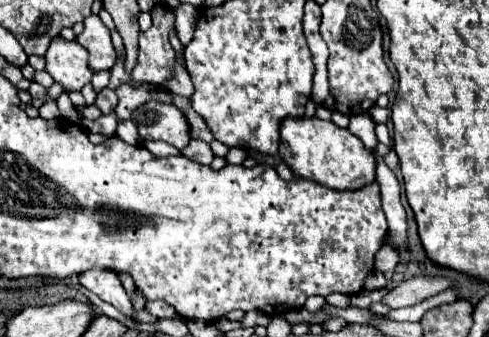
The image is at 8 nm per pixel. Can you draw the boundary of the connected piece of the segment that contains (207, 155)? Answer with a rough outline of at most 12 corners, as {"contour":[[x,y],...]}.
{"contour":[[195,139],[181,155],[209,165],[213,161],[209,145]]}

